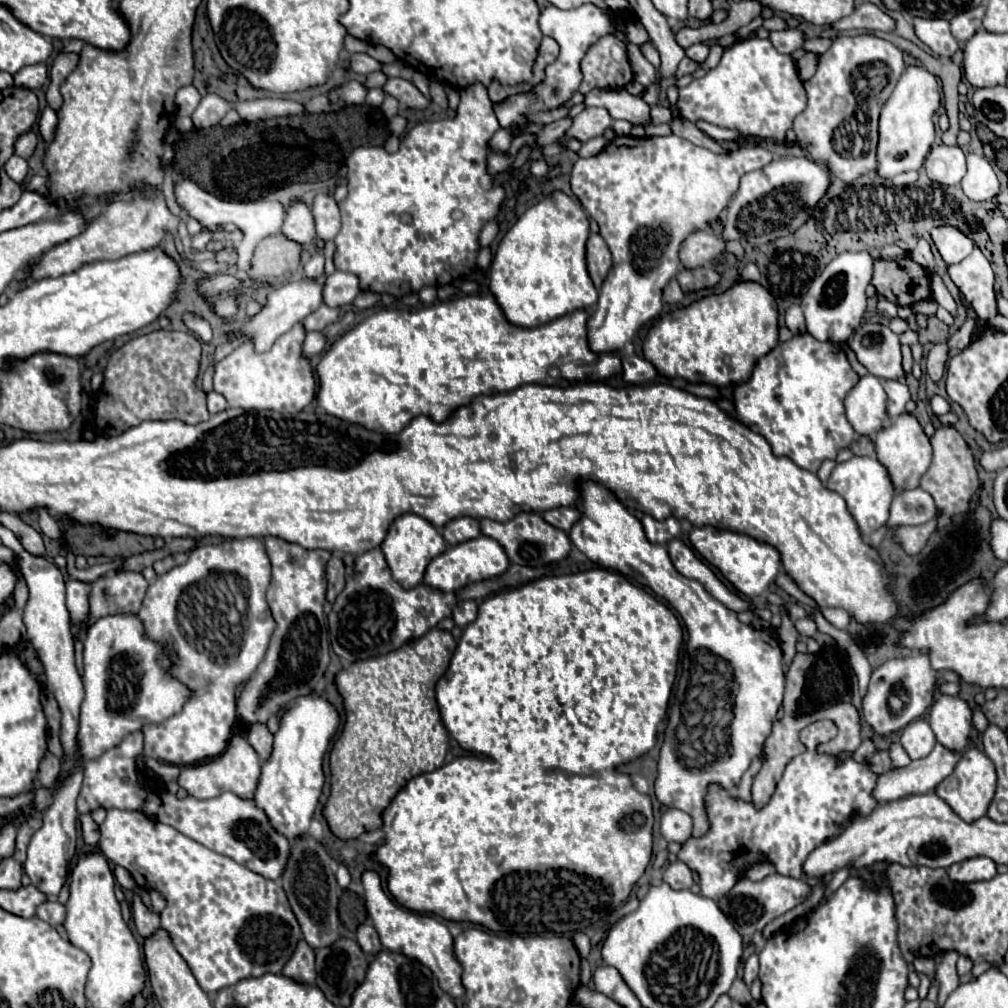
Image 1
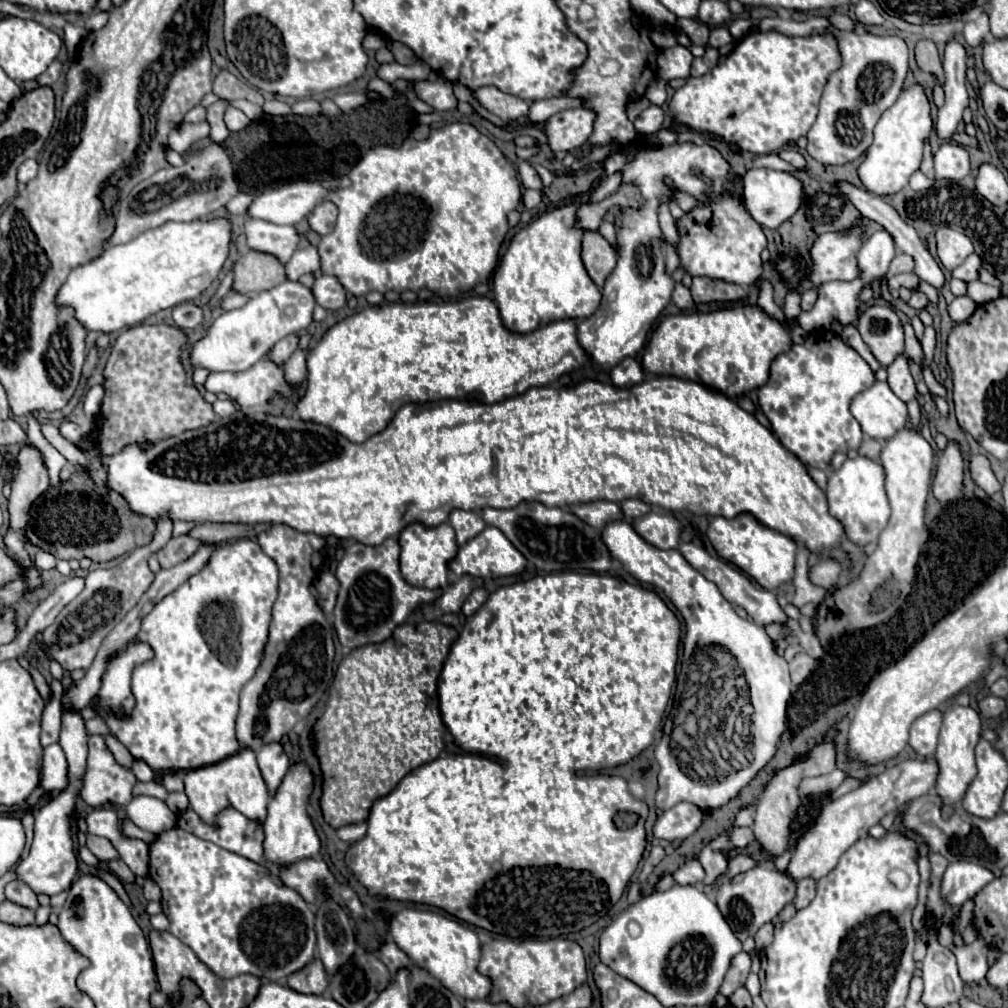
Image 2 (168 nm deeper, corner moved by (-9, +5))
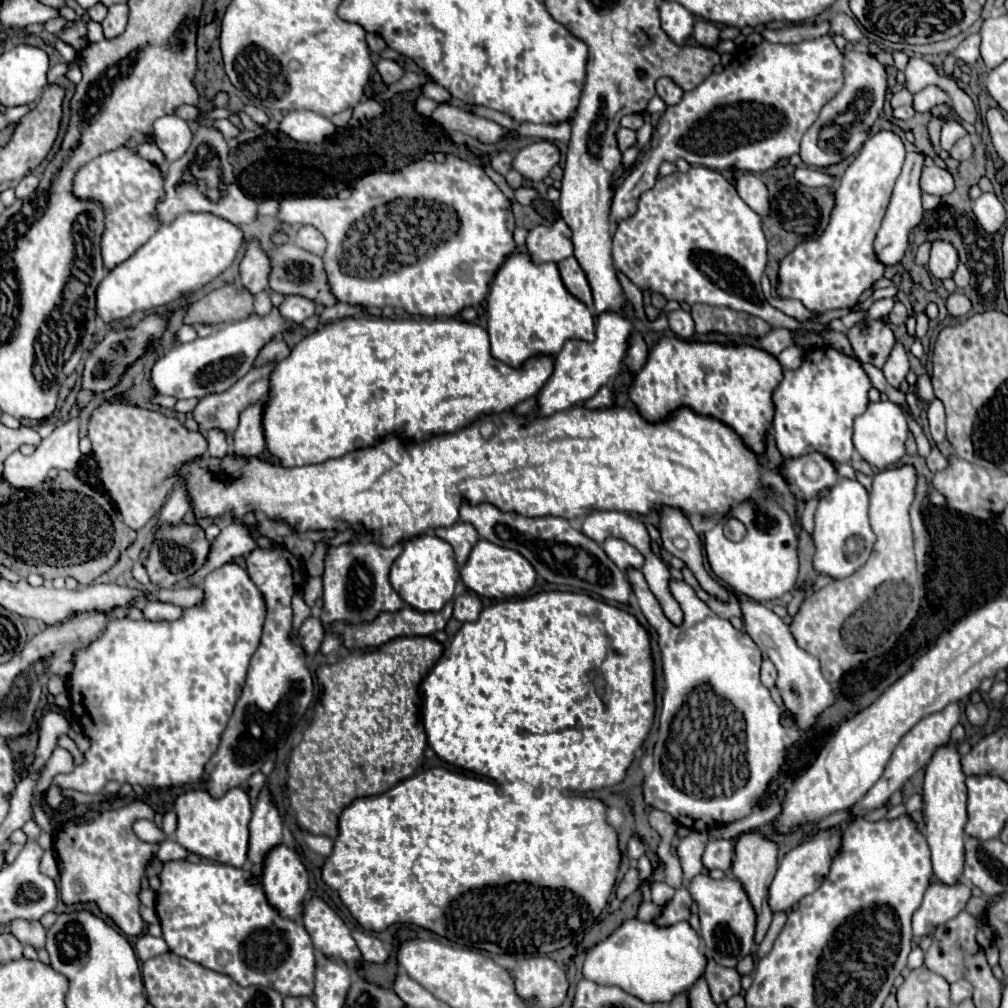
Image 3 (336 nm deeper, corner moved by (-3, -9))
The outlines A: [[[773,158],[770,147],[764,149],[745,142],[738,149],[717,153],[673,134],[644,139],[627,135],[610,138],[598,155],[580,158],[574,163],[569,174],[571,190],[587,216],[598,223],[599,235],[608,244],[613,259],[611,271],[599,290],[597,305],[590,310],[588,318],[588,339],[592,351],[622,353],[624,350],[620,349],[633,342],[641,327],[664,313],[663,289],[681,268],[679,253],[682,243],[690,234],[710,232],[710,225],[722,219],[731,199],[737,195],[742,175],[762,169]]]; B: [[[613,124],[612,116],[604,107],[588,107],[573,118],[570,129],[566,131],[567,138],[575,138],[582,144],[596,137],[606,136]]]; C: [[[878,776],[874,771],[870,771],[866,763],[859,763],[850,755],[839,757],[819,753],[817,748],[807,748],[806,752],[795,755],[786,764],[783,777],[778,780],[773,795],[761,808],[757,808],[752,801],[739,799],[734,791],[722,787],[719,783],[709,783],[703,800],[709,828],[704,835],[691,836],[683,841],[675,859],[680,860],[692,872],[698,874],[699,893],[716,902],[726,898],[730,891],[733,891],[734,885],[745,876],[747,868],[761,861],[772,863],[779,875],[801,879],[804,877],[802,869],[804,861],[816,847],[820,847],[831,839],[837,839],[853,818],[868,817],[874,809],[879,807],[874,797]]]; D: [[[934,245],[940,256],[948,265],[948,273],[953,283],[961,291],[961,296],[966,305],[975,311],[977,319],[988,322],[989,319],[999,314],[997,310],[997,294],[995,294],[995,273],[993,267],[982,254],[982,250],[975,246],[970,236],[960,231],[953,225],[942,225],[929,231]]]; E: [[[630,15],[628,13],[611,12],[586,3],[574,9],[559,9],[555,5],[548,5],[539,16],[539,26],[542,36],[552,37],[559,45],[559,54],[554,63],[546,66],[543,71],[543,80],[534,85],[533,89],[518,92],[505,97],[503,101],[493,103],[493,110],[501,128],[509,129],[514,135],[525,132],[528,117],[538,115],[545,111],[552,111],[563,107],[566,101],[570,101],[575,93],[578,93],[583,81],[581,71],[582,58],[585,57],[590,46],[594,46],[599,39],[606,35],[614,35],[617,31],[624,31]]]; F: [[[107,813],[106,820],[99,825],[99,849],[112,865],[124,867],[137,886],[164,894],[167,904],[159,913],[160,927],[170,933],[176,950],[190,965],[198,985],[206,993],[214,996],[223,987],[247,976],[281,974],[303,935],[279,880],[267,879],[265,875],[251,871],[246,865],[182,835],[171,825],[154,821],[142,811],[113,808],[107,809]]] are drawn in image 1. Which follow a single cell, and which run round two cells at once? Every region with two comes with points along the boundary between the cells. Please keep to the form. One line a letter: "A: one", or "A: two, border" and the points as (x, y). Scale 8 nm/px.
A: one
B: one
C: one
D: two, border (975, 246), (967, 256), (948, 266)
E: one
F: one

